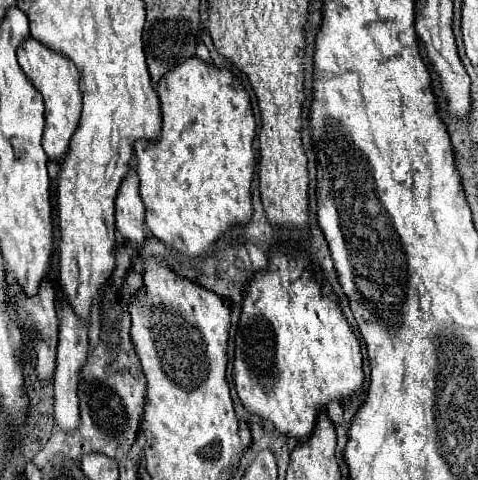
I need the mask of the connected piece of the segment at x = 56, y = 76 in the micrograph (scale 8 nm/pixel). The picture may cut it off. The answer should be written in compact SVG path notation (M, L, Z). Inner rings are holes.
M33 36L25 38L25 42L19 46L17 58L19 58L19 66L29 76L33 86L43 94L43 102L45 102L43 150L47 152L49 158L59 162L65 156L65 150L69 148L69 138L73 136L73 130L77 128L77 118L81 116L79 70L67 56L61 56L61 52L55 52L49 46L43 46Z

